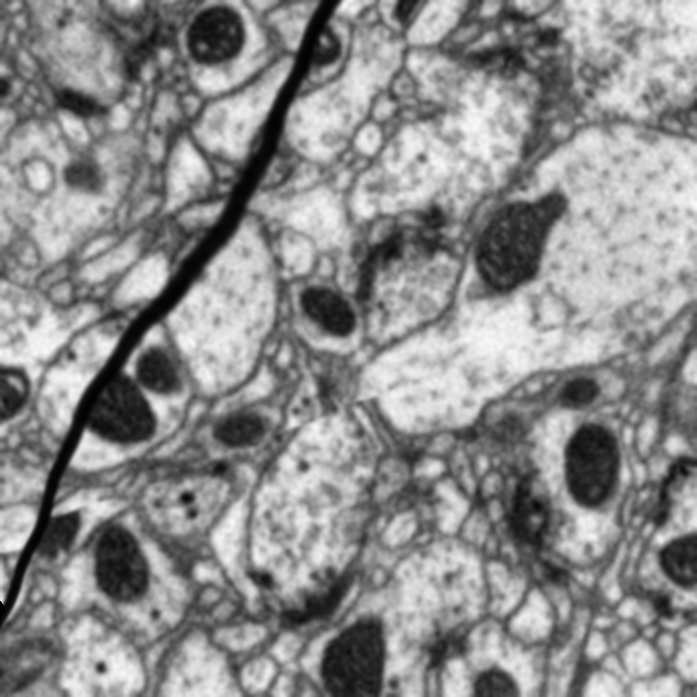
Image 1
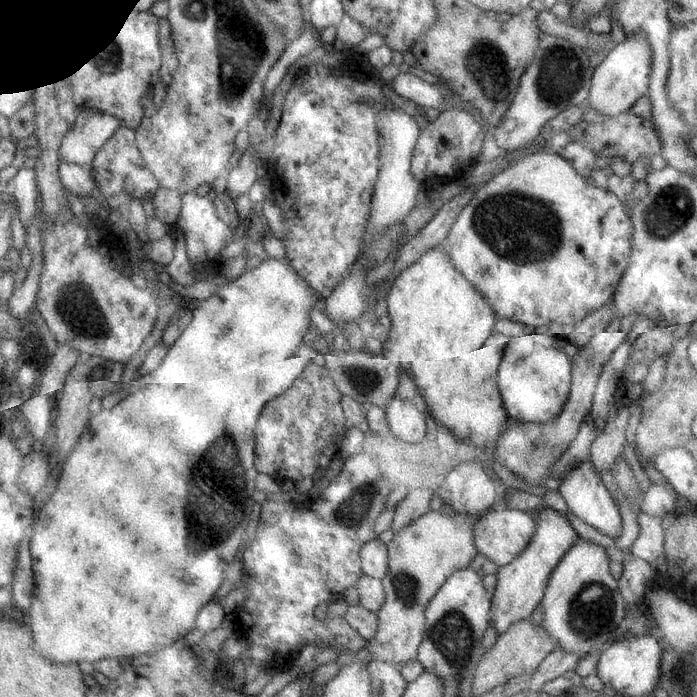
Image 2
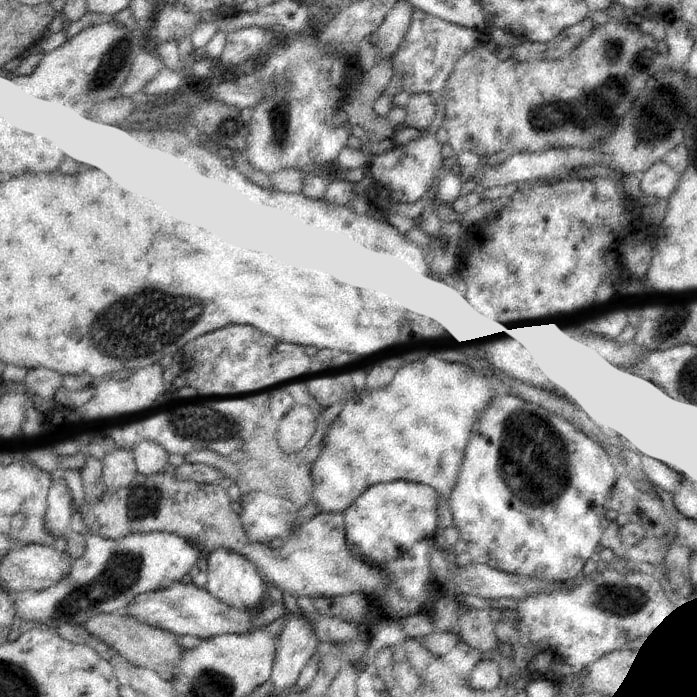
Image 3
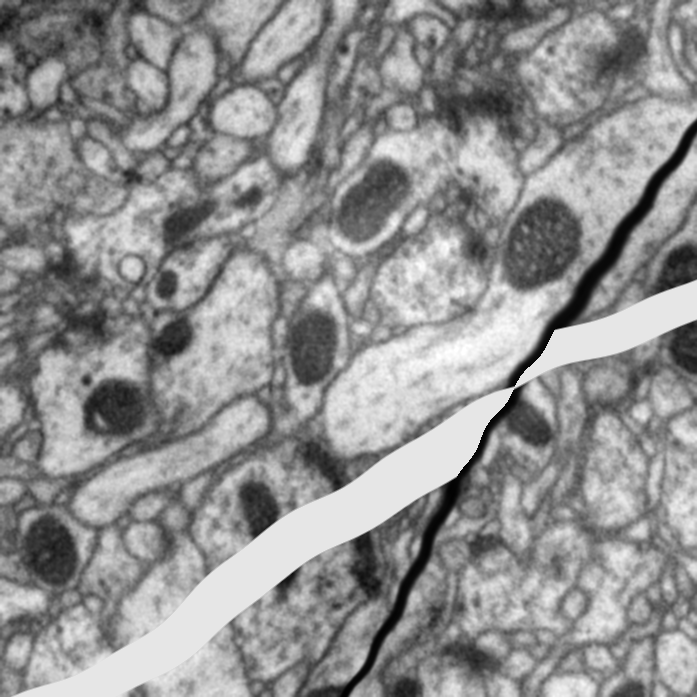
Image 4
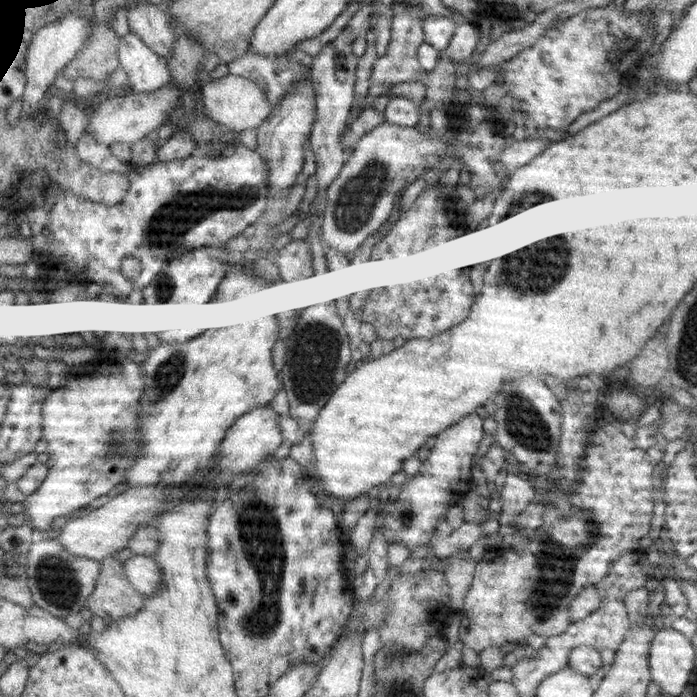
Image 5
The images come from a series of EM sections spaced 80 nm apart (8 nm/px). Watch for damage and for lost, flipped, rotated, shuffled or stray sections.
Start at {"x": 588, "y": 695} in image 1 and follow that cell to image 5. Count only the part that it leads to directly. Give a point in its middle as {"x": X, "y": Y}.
{"x": 566, "y": 695}

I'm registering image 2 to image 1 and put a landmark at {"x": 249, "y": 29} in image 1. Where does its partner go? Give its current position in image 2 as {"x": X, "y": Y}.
{"x": 556, "y": 633}

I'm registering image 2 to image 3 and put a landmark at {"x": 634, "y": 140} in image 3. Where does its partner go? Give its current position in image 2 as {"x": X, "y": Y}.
{"x": 281, "y": 23}

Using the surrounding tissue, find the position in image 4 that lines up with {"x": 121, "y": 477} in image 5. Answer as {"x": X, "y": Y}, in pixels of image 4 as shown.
{"x": 112, "y": 445}

